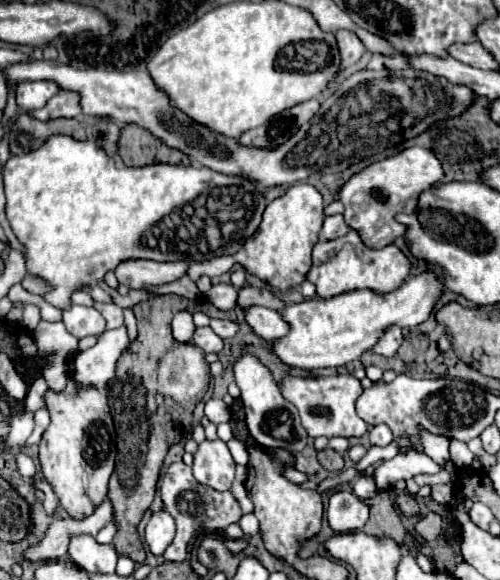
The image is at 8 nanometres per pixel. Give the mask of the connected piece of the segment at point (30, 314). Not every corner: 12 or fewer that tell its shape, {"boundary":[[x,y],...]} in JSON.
{"boundary":[[36,306],[24,308],[24,326],[34,330],[40,322],[40,310]]}

